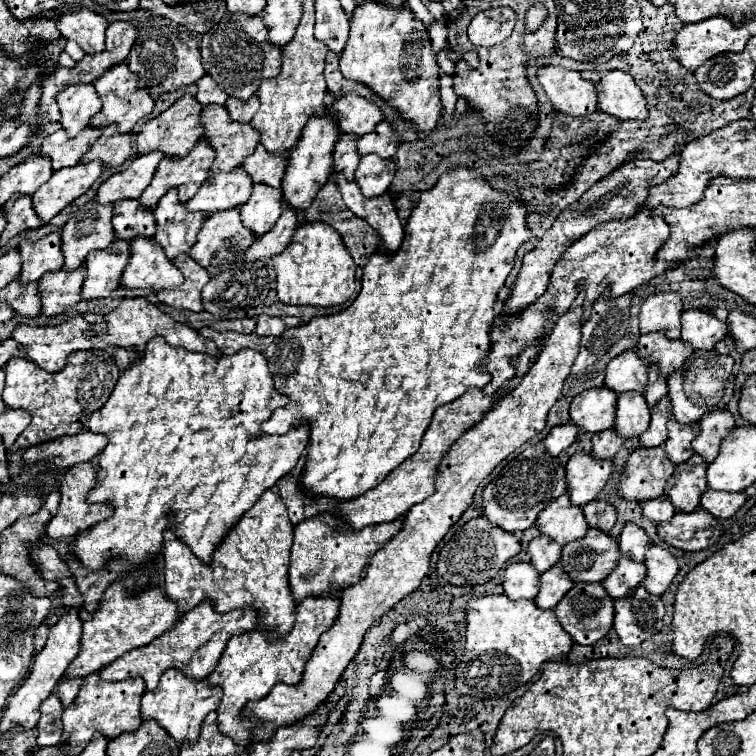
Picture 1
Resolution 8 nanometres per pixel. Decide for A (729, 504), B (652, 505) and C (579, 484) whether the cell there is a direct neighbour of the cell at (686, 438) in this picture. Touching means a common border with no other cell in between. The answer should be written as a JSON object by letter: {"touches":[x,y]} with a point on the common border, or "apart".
{"A":"apart","B":"apart","C":"apart"}

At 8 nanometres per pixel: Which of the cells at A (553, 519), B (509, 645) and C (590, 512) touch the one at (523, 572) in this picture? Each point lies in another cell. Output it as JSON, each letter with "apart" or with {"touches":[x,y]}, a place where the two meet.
{"A":"apart","B":{"touches":[517,599]},"C":"apart"}

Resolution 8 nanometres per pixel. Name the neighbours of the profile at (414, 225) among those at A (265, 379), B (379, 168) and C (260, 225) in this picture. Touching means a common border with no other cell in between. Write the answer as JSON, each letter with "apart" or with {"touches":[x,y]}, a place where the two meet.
{"A":{"touches":[273,382]},"B":"apart","C":"apart"}

